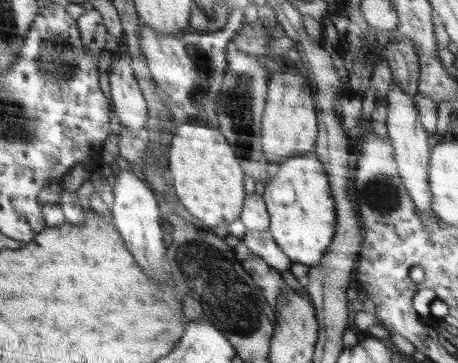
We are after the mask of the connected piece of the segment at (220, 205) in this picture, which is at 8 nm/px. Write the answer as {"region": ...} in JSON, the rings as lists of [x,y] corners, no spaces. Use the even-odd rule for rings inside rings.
{"region":[[[180,123],[168,149],[169,172],[173,188],[184,213],[209,228],[210,225],[228,226],[244,208],[243,169],[225,141],[224,133],[205,123]]]}

